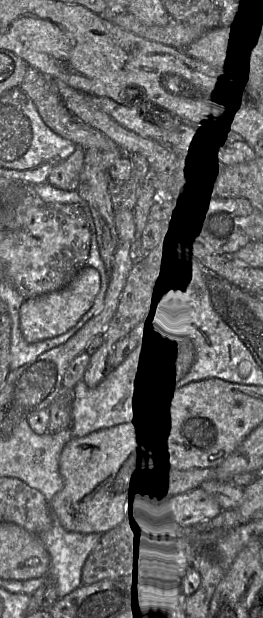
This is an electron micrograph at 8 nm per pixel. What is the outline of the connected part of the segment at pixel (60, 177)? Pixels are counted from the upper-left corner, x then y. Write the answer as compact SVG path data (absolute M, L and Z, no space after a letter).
M77 146L74 152L51 170L47 183L66 191L77 190L84 165L85 149Z

